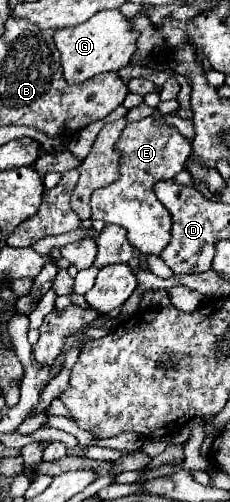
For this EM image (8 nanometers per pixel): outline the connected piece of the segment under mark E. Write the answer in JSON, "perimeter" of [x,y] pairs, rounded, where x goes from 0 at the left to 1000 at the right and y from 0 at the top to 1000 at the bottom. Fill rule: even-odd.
{"perimeter":[[[626,235],[539,255],[513,299],[530,307],[530,335],[513,363],[426,375],[400,382],[391,414],[400,438],[461,446],[513,446],[557,458],[557,478],[617,506],[696,506],[743,476],[748,438],[713,406],[670,390],[670,367],[687,359],[735,359],[739,343],[800,337],[817,307],[835,303],[826,279],[809,279],[757,251],[704,235]]]}

